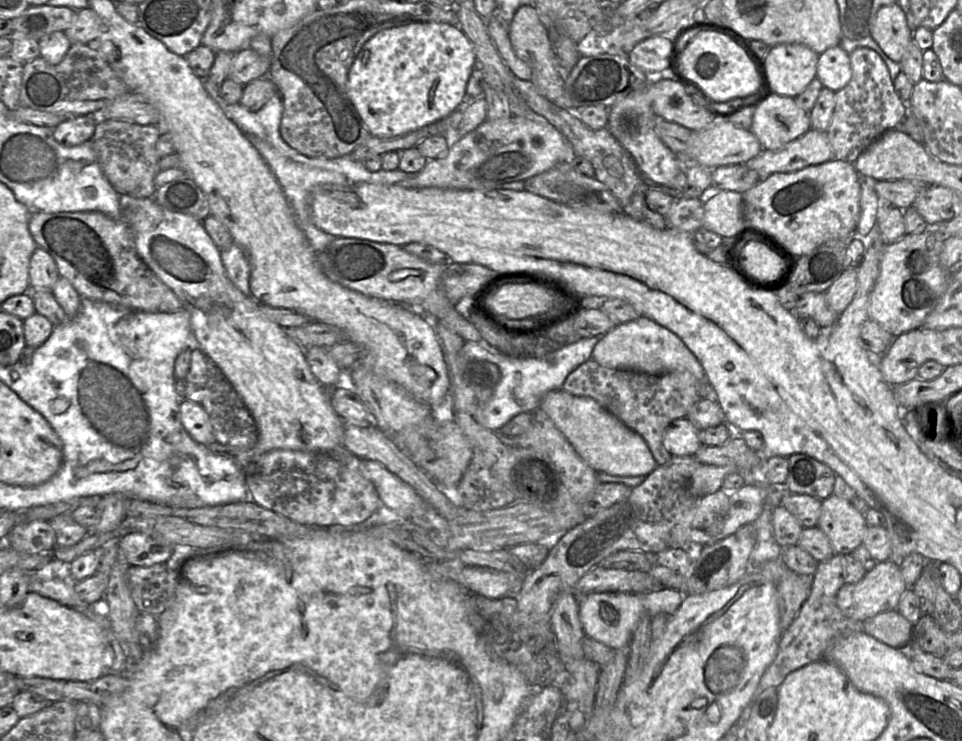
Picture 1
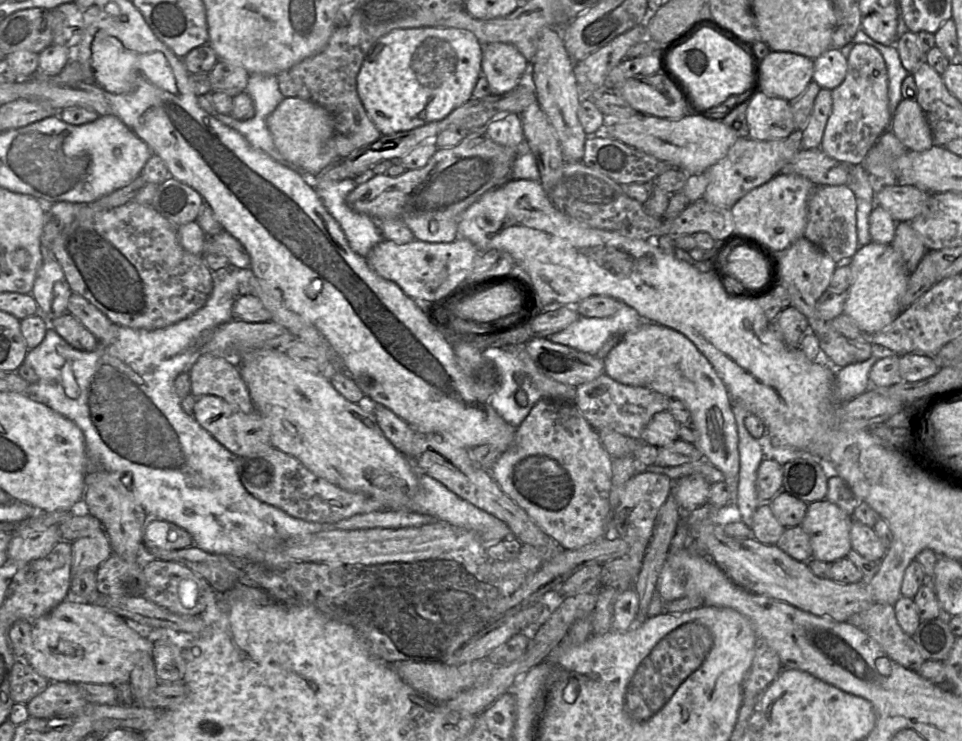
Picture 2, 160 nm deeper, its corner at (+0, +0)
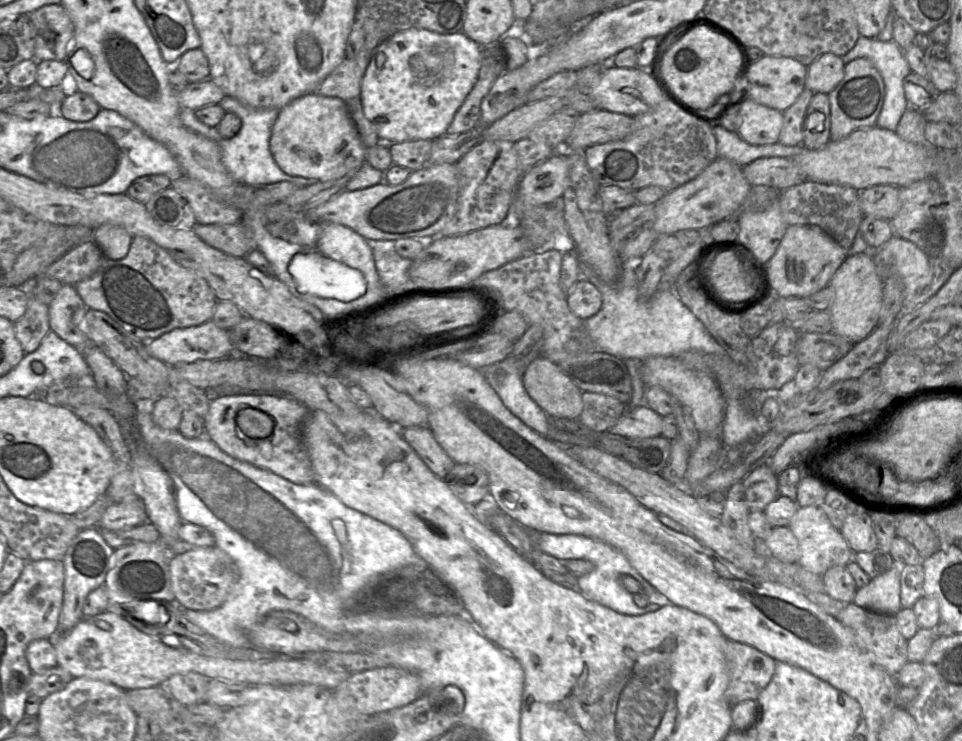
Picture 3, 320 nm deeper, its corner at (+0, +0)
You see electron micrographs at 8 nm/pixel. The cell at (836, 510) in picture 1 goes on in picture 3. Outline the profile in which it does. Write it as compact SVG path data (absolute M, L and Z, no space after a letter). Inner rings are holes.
M820 506L798 507L788 527L799 543L800 558L797 563L806 570L822 576L829 568L846 566L853 560L854 552Z

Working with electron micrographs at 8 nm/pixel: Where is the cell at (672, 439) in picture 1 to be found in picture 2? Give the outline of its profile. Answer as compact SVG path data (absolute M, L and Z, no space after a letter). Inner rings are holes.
M661 411L644 428L640 440L656 447L671 445L678 437L679 423L670 412Z

